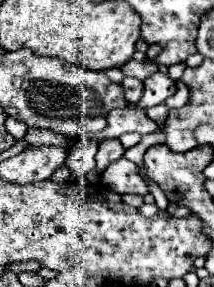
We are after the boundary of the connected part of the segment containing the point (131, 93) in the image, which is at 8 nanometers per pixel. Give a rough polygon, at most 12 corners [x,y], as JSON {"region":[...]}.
{"region":[[125,77],[120,84],[125,99],[136,105],[144,92],[143,82]]}

